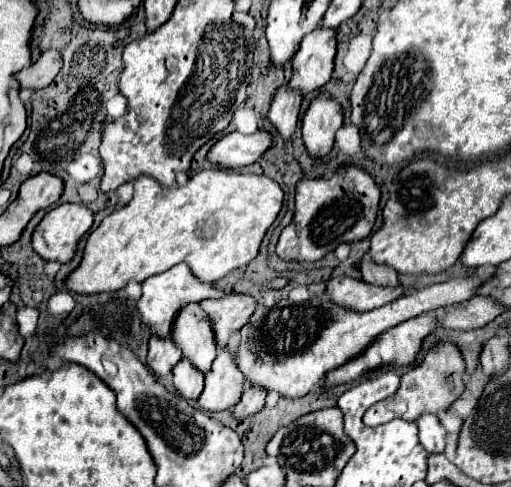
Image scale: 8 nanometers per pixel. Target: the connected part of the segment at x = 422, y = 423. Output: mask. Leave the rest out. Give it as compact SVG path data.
M422 415L416 423L420 429L420 441L422 441L422 447L426 449L426 453L428 455L444 453L448 433L442 427L442 423L438 421L438 417L436 415Z

